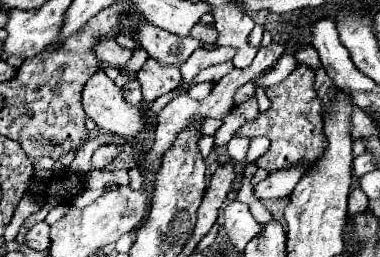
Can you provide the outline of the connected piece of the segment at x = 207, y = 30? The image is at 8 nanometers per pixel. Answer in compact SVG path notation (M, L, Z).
M197 23L197 25L191 29L191 35L197 37L199 41L203 41L203 43L211 43L211 45L217 43L217 29L215 29L213 25Z

